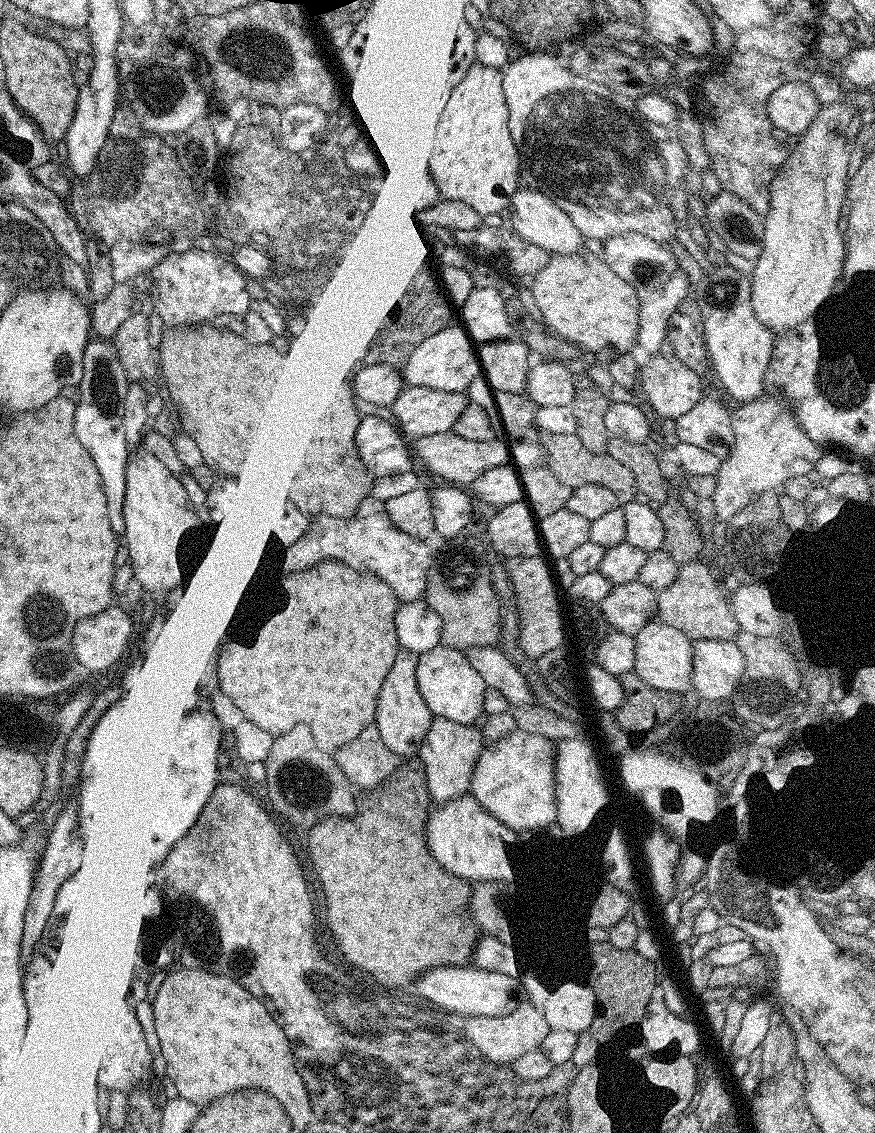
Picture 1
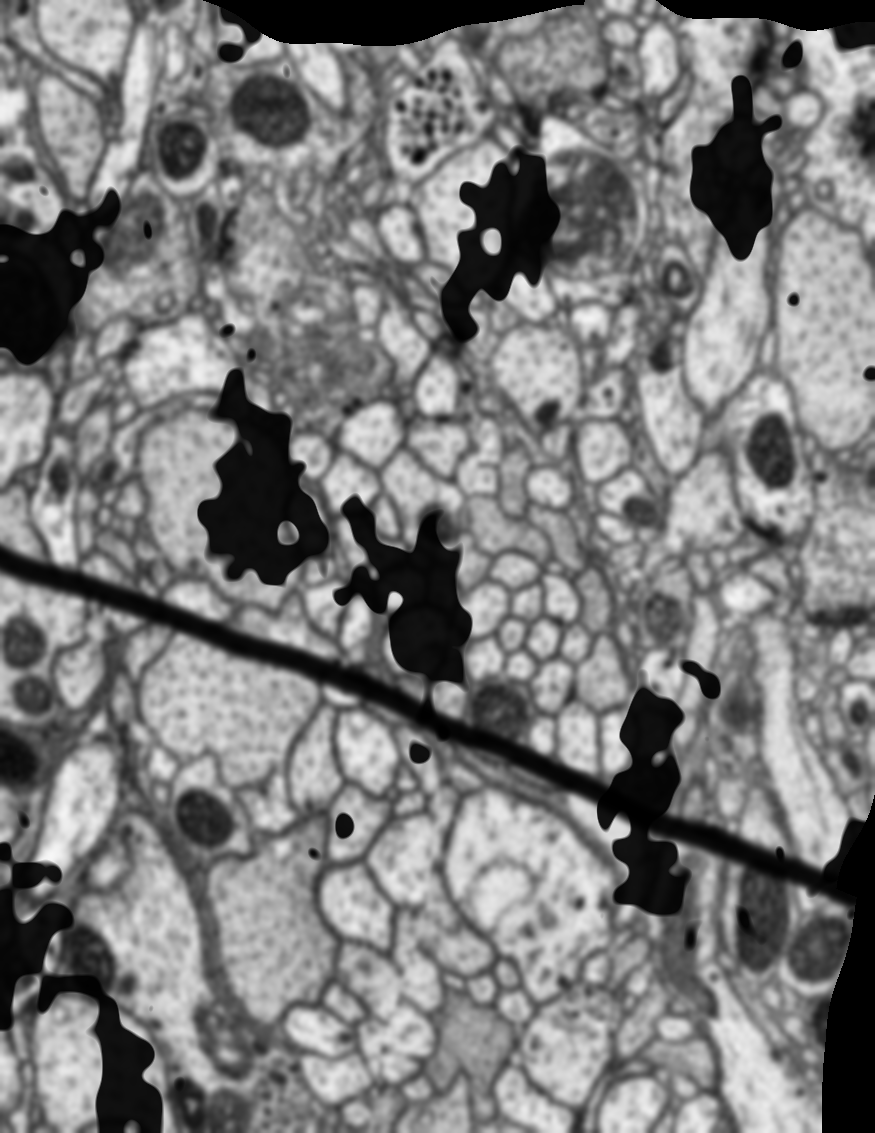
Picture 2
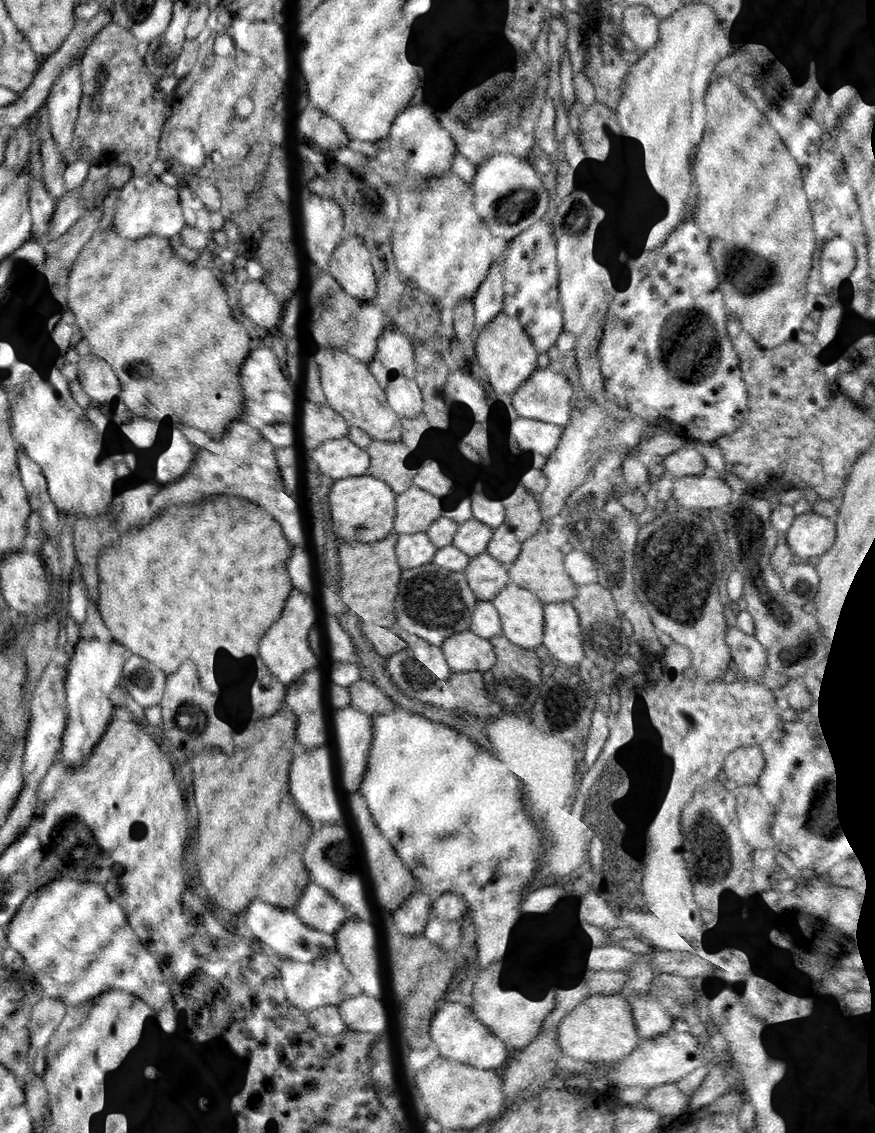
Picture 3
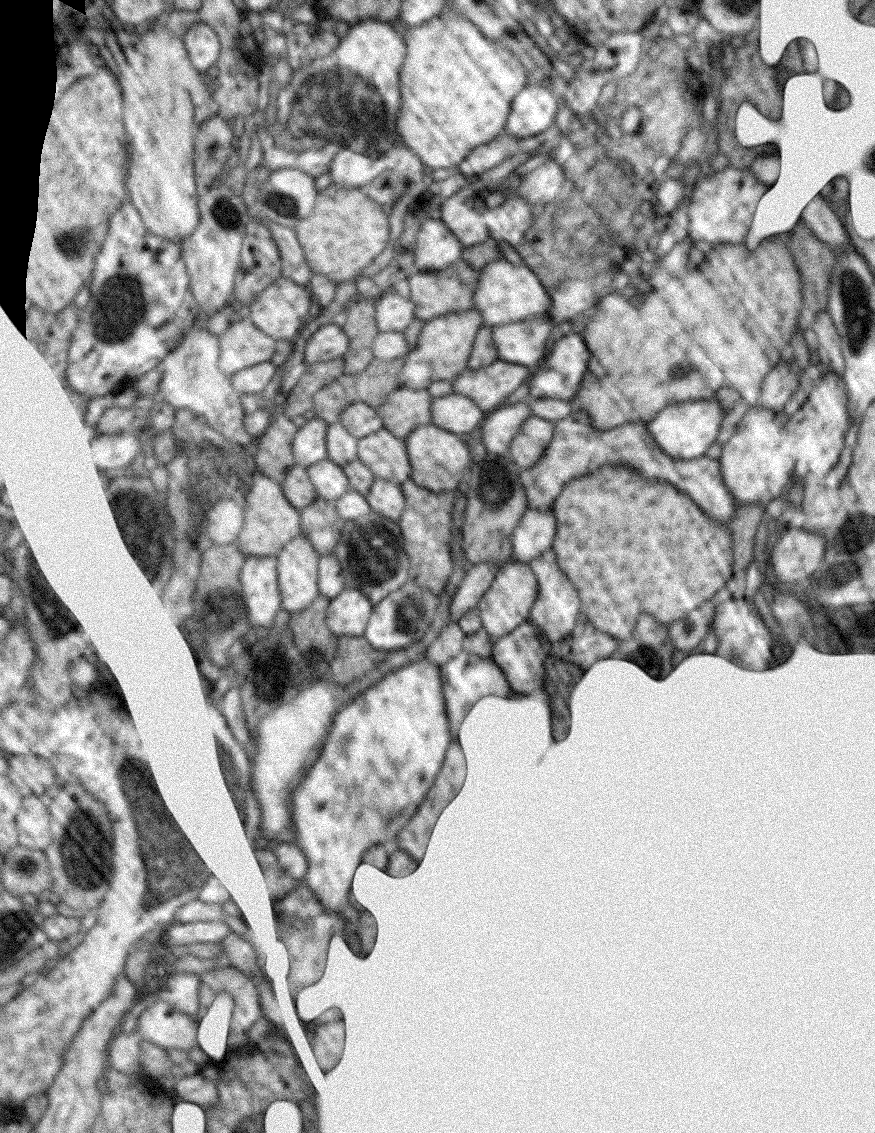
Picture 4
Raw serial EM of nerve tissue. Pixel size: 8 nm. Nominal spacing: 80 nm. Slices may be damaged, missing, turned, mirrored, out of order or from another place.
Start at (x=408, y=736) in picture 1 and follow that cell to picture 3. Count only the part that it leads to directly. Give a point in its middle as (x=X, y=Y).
(x=284, y=648)

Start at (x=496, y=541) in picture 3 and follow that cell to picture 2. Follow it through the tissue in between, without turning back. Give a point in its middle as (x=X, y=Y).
(x=576, y=643)

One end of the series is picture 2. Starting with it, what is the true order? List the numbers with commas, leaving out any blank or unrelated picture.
2, 1, 4, 3

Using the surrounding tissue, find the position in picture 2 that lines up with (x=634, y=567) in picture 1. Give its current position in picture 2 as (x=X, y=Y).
(x=552, y=643)

